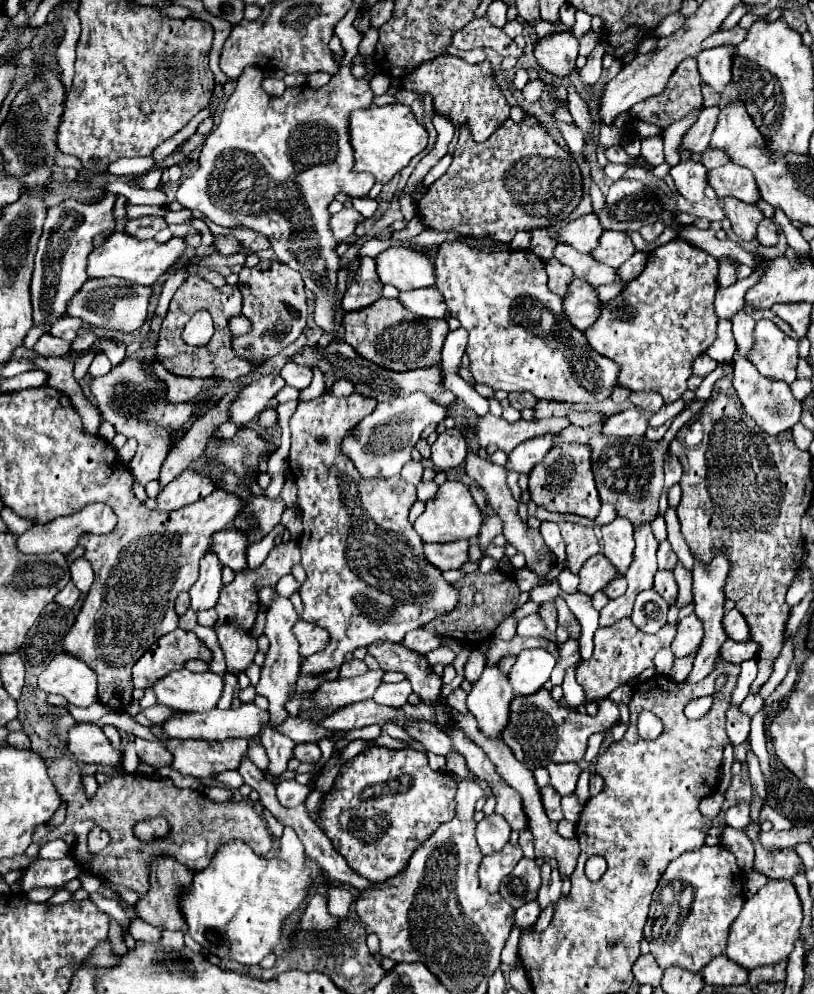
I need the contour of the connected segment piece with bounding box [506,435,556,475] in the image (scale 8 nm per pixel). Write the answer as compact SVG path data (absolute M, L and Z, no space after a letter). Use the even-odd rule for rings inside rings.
M540 435L532 441L524 441L520 443L510 455L508 455L508 463L506 469L508 471L516 471L516 473L530 473L532 467L536 463L540 463L544 459L544 455L552 449L556 435Z

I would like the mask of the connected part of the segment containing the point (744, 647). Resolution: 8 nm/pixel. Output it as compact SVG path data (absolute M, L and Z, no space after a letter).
M728 639L722 647L722 657L730 663L742 663L746 659L754 659L756 657L756 643L750 643L750 641L744 641L744 643L738 643L738 641L732 641Z

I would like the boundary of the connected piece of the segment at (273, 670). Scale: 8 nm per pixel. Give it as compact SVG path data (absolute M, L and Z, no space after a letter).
M274 591L272 603L268 605L268 619L266 619L266 627L264 627L264 635L270 641L270 649L266 651L266 659L262 665L262 675L260 675L260 683L256 685L256 693L264 695L270 701L270 715L272 715L272 723L278 725L284 719L288 719L288 711L284 709L284 705L290 701L288 693L290 689L296 685L298 673L300 673L300 653L298 653L298 641L292 633L294 623L298 621L298 613L294 611L290 599L282 597L280 593Z

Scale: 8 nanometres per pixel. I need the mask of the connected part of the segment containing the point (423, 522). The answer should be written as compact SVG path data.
M446 481L438 493L426 503L426 511L416 519L414 529L424 543L450 543L458 539L472 539L480 535L480 509L476 507L468 487L460 481Z

